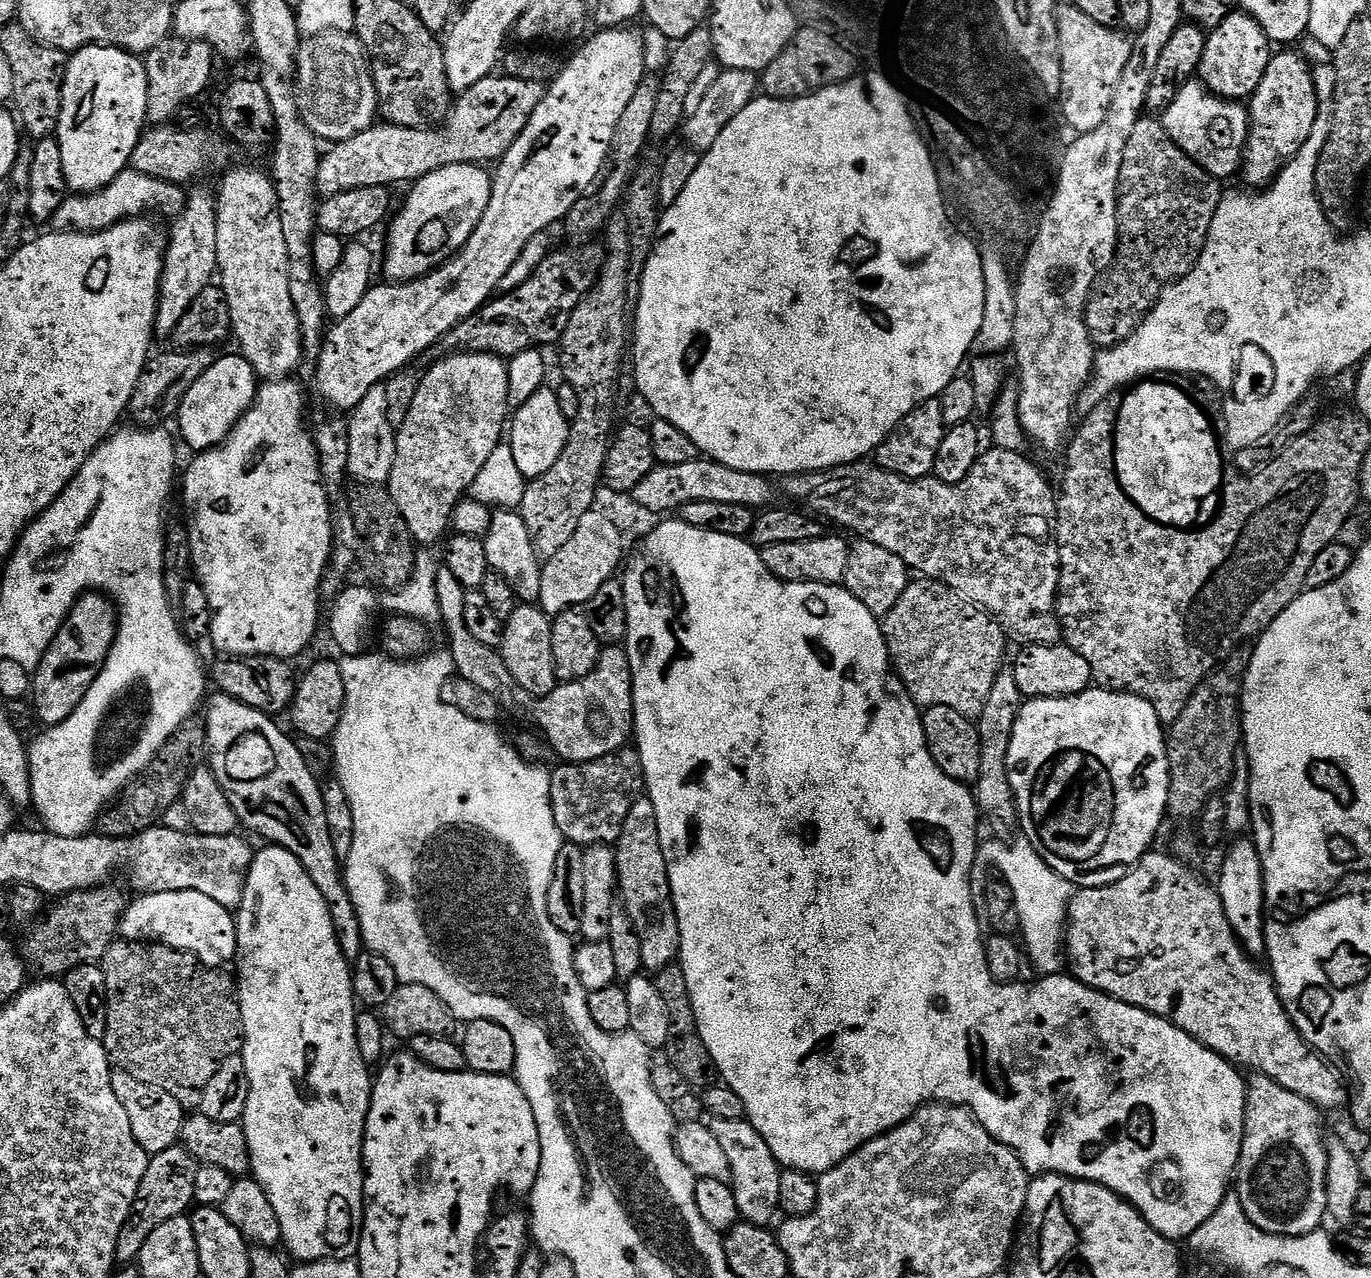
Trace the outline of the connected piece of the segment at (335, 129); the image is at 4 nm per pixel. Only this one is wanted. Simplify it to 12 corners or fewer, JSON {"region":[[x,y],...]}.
{"region":[[359,36],[299,57],[306,121],[321,141],[366,131],[376,83]]}

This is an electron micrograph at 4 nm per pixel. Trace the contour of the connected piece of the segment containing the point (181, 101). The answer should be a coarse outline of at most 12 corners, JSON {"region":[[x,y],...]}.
{"region":[[204,40],[147,53],[148,120],[164,126],[208,88]]}

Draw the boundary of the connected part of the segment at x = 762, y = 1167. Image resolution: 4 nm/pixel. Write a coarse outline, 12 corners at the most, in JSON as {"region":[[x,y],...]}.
{"region":[[747,1119],[710,1127],[749,1224],[771,1225],[782,1166]]}

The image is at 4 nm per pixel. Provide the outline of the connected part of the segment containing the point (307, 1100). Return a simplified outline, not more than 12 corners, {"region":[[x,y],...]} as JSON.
{"region":[[252,859],[250,1172],[300,1262],[360,1255],[374,1076],[330,906]]}

